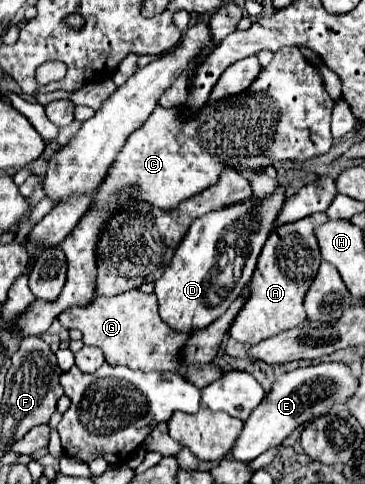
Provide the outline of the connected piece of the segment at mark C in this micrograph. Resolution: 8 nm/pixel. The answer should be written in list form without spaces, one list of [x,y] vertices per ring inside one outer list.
[[[296,47],[278,49],[270,65],[266,65],[260,71],[260,75],[256,77],[256,83],[252,83],[252,87],[244,91],[244,95],[234,95],[232,99],[222,99],[216,103],[210,101],[200,113],[192,117],[184,117],[182,109],[178,107],[172,107],[172,109],[156,107],[156,111],[148,117],[144,127],[134,131],[134,135],[130,135],[124,149],[116,157],[114,167],[108,171],[104,183],[100,185],[96,193],[96,203],[92,205],[92,211],[88,211],[88,215],[78,223],[76,231],[72,231],[72,235],[68,235],[68,239],[62,241],[60,247],[68,255],[68,279],[66,279],[64,291],[60,293],[56,301],[34,301],[28,307],[28,313],[24,313],[16,321],[16,329],[20,331],[20,335],[22,337],[42,335],[64,309],[76,307],[76,305],[82,307],[94,299],[96,291],[92,291],[92,287],[96,285],[96,257],[94,257],[96,235],[102,231],[102,225],[108,221],[108,215],[112,215],[112,211],[120,211],[130,203],[130,197],[118,195],[122,187],[138,185],[140,191],[134,193],[132,197],[148,201],[158,209],[174,209],[180,201],[216,183],[216,177],[220,177],[220,171],[224,167],[238,167],[238,171],[254,171],[254,169],[264,169],[272,165],[274,161],[284,161],[284,159],[304,161],[304,159],[322,155],[332,145],[332,133],[330,133],[332,109],[334,109],[334,101],[326,93],[322,77],[304,59],[302,51]]]

